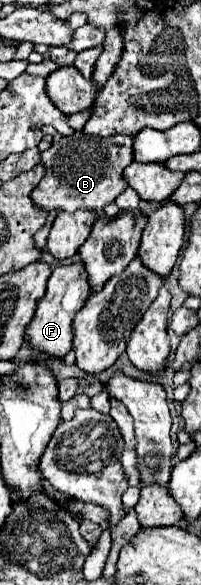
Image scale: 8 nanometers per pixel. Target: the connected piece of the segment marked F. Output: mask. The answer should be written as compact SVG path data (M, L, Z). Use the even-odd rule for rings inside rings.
M82 262L72 266L60 266L48 278L46 294L38 300L34 318L26 328L28 344L36 354L46 354L50 358L64 358L72 350L72 320L76 312L84 306L84 300L90 294L90 286L86 280L86 270Z

